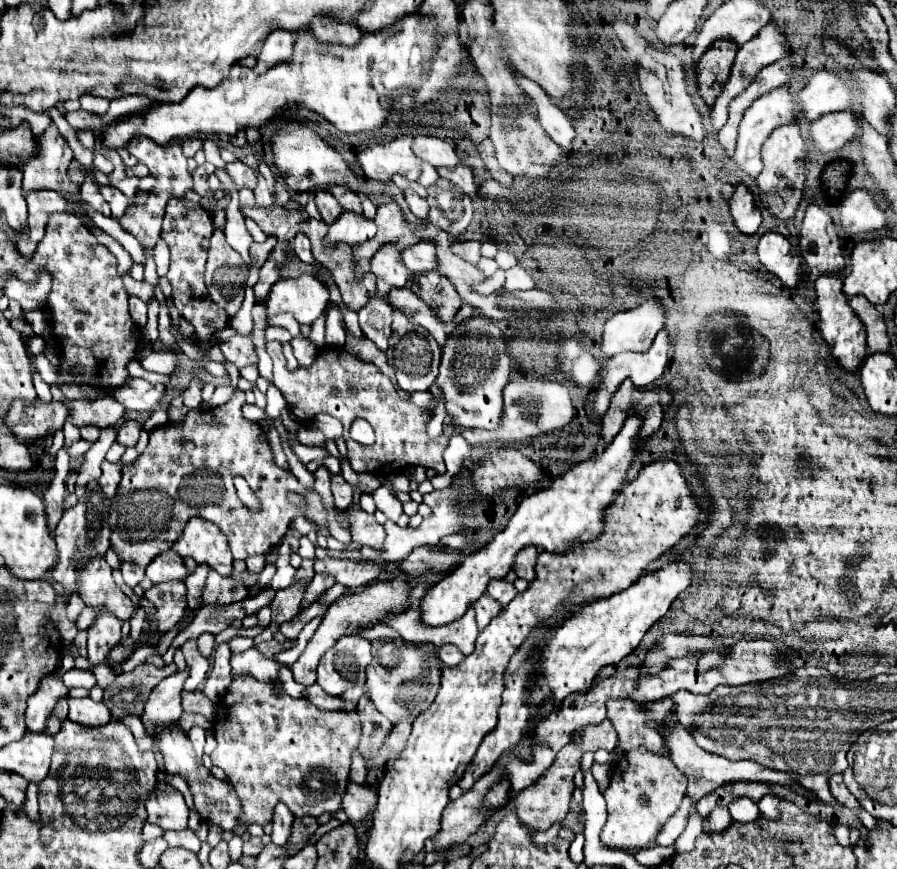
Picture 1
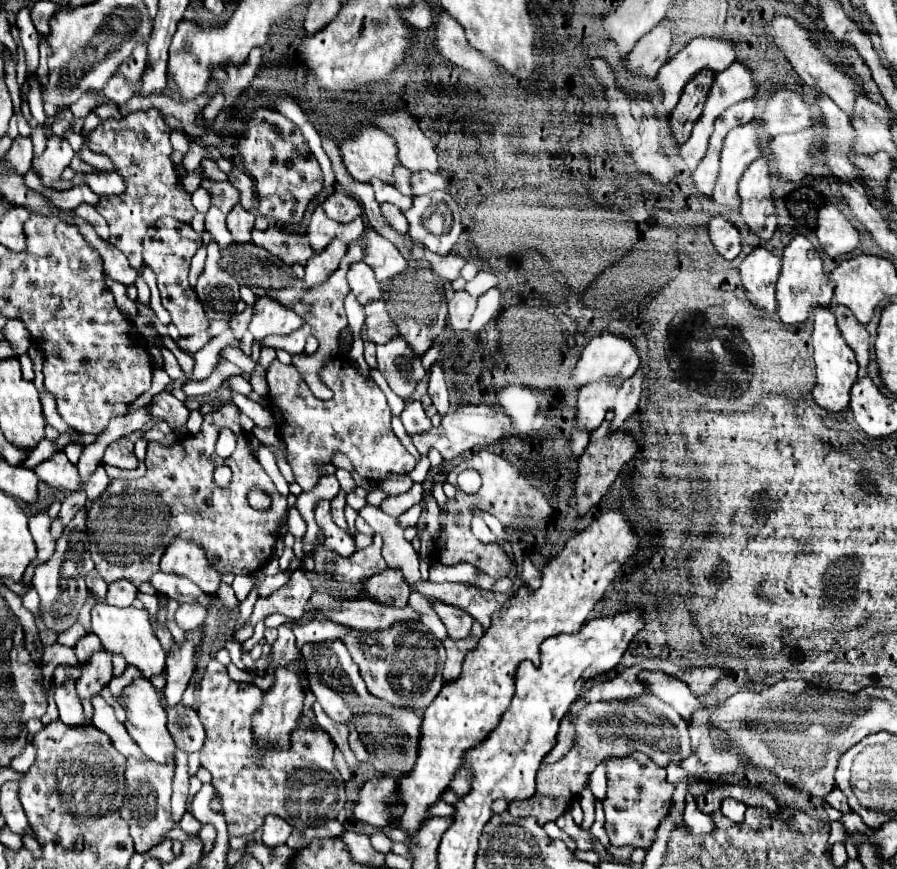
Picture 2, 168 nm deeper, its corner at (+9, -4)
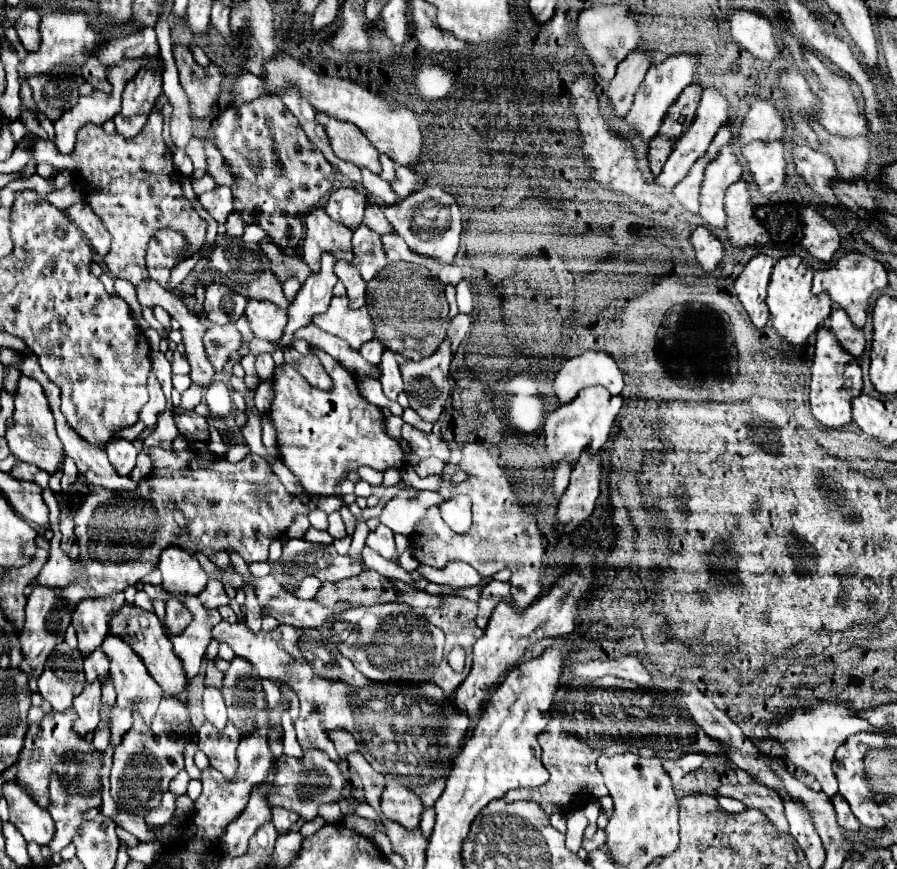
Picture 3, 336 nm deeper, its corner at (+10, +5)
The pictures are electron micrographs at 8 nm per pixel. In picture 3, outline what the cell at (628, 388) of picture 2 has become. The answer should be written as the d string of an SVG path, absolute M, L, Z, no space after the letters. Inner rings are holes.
M591 386L591 388L581 390L573 402L553 410L547 416L547 422L543 426L545 448L547 448L547 456L551 460L551 468L557 468L563 462L573 466L579 460L579 454L583 450L587 450L589 454L597 454L601 450L601 446L607 442L609 430L615 422L615 416L621 410L621 406L623 406L621 396L611 396L609 392L605 392L605 388Z

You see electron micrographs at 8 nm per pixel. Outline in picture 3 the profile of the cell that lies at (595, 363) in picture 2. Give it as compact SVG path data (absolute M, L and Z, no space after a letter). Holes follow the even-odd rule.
M593 350L569 358L553 380L559 404L569 404L569 400L573 400L581 388L595 384L605 386L613 396L617 396L623 388L623 372L609 354Z

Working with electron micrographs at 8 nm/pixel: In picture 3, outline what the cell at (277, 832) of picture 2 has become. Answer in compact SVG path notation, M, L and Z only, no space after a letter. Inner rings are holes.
M273 808L273 826L277 828L279 834L285 834L295 822L299 820L299 816L295 812L289 812L285 808Z

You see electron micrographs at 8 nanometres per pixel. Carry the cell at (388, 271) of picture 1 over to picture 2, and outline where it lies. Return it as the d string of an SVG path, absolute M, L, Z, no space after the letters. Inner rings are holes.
M364 261L350 265L348 283L362 305L366 305L372 299L382 299L382 285L376 281L374 269L370 269L370 265L366 265Z

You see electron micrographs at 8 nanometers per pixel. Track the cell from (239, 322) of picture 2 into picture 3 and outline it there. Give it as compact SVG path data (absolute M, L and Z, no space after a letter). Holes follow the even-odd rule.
M227 324L227 326L209 326L209 330L205 332L205 350L207 356L213 364L213 368L217 372L223 370L225 362L229 360L231 352L237 352L241 348L241 334L235 328L235 324Z

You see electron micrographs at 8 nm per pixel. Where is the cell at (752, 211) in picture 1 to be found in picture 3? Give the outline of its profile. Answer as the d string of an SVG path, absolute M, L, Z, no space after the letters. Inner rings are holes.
M695 228L689 240L695 250L697 266L703 272L713 272L723 258L723 244L707 228Z

